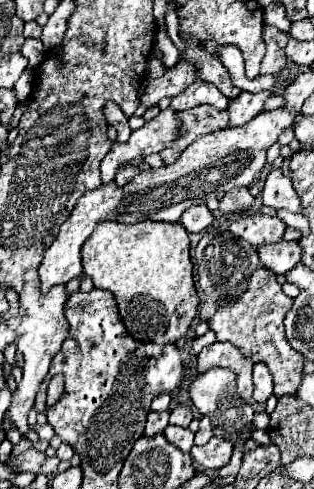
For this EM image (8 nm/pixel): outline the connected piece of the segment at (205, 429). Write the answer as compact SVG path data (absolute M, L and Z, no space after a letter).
M202 417L202 419L200 419L200 431L196 433L194 443L196 443L196 445L206 445L210 439L212 439L212 425L210 425L210 419L208 419L208 417Z

